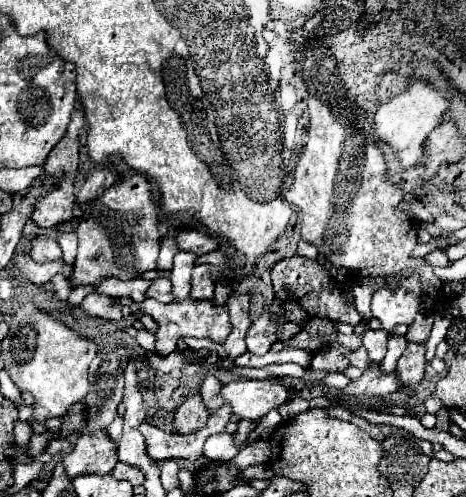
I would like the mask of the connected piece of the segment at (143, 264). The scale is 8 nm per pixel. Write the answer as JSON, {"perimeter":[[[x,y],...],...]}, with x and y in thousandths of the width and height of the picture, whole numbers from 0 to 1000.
{"perimeter":[[[303,350],[251,362],[204,402],[178,410],[178,439],[165,455],[170,507],[157,531],[152,555],[109,559],[109,596],[144,604],[148,588],[165,575],[200,571],[225,555],[251,555],[260,563],[294,559],[294,547],[328,543],[341,511],[341,467],[337,467],[337,402],[324,394],[320,362]]]}

